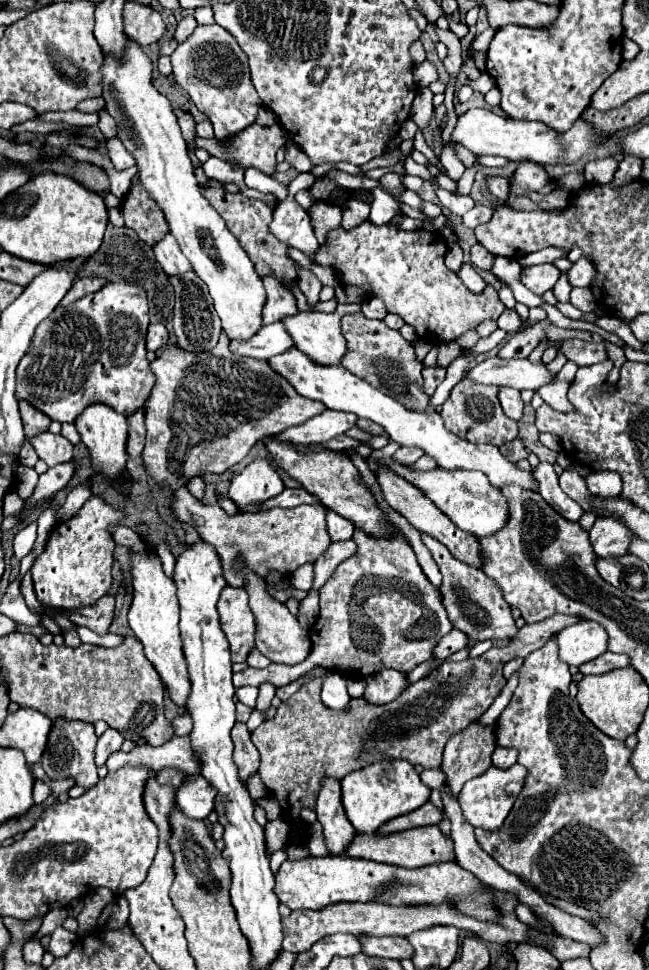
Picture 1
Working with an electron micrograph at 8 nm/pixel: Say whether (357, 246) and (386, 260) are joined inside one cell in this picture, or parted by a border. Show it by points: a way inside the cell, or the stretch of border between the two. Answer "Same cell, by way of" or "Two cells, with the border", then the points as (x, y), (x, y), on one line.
Same cell, by way of (354, 245), (350, 252), (358, 256), (361, 264)

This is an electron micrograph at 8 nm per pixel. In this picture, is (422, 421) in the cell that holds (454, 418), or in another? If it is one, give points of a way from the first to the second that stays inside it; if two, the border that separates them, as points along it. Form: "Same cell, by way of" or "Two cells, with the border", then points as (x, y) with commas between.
Two cells, with the border (440, 413), (445, 428), (455, 436), (471, 444), (490, 444), (491, 446), (499, 447)

